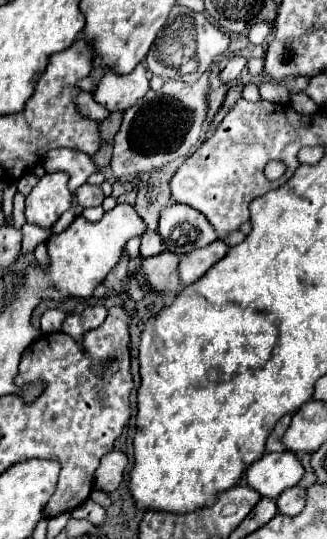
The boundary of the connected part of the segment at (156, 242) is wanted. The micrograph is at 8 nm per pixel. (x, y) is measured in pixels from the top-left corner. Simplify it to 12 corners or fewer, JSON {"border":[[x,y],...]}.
{"border":[[147,230],[141,238],[141,256],[163,250],[159,234]]}

